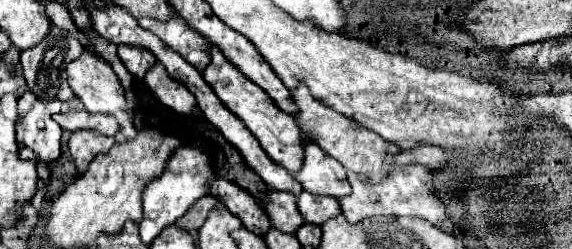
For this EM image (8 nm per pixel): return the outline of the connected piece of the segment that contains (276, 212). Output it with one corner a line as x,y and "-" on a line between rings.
269,187
261,201
261,207
265,209
271,223
285,233
295,233
303,223
301,213
297,213
297,197
293,197
293,193

